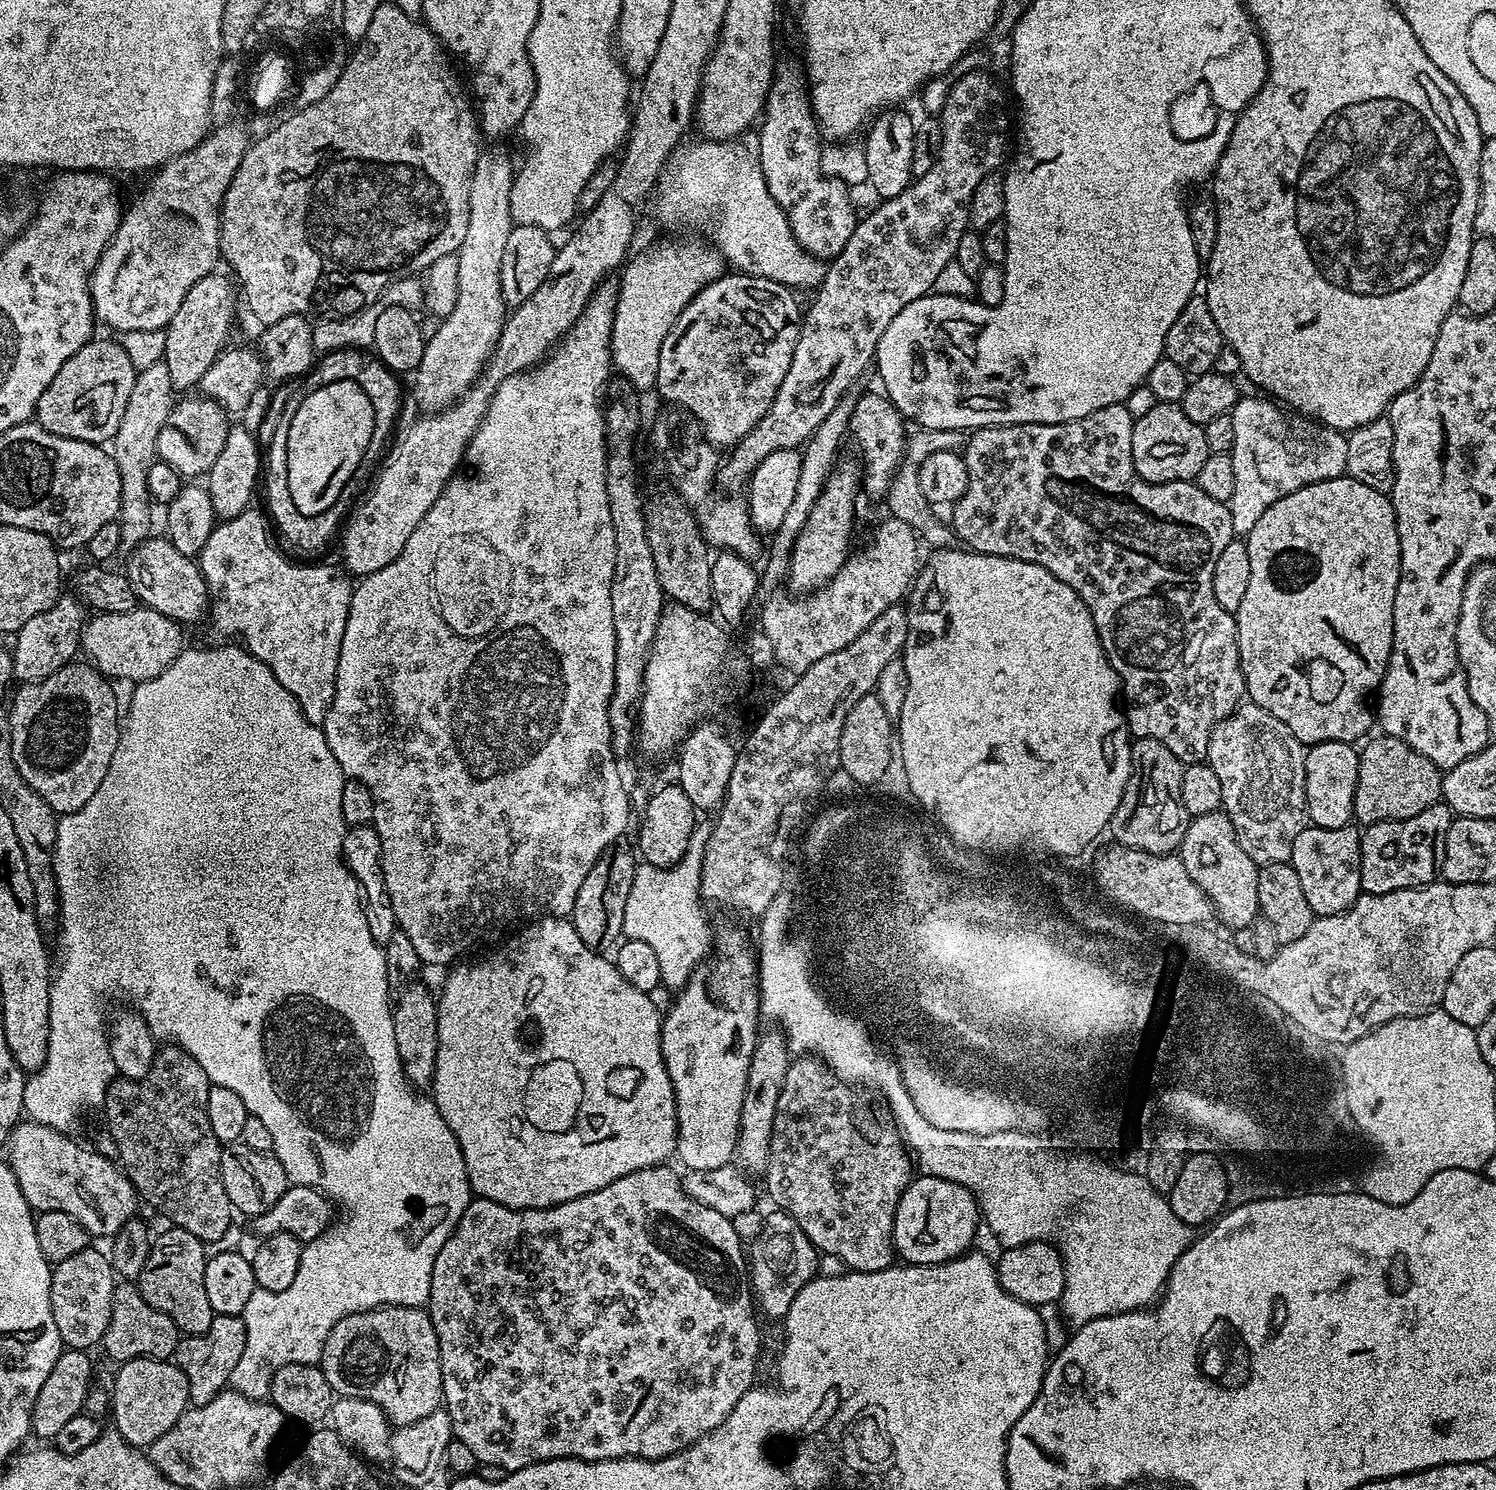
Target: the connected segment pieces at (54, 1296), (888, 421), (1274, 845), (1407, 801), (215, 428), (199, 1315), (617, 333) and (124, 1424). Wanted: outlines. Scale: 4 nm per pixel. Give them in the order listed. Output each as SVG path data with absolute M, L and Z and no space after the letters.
M95 1247L83 1248L78 1254L70 1254L62 1262L52 1268L50 1282L50 1310L54 1310L54 1326L58 1326L61 1345L72 1350L92 1350L99 1345L106 1334L106 1326L110 1326L112 1299L118 1283L118 1276L112 1269L112 1263L107 1255L95 1252Z
M866 391L858 402L854 416L850 418L849 433L851 439L856 439L856 448L860 451L858 460L862 465L863 491L869 492L872 496L884 498L888 495L892 479L895 478L900 463L906 459L906 431L904 432L906 420L892 405L887 395L877 392Z
M1251 702L1240 707L1222 722L1214 726L1210 734L1210 746L1206 763L1218 774L1222 785L1222 810L1230 818L1236 831L1238 842L1246 854L1257 865L1287 864L1294 850L1294 838L1306 826L1306 782L1304 781L1304 754L1306 746L1290 734L1283 722L1278 722L1274 714L1262 710Z
M1383 734L1374 736L1365 748L1359 749L1358 786L1352 807L1355 823L1367 826L1383 820L1414 818L1414 814L1422 814L1422 810L1437 803L1441 799L1441 769L1398 738Z
M196 394L193 400L180 400L172 405L172 412L158 432L157 457L163 463L174 466L182 478L203 477L214 466L218 454L222 454L229 427L229 413L217 400L209 400L200 394Z
M175 1226L165 1229L160 1237L157 1235L151 1241L149 1256L138 1277L140 1293L146 1302L150 1302L150 1306L154 1306L154 1310L162 1310L162 1314L170 1317L181 1333L190 1336L206 1334L214 1313L210 1298L206 1298L208 1256L204 1252L205 1241Z
M656 244L637 256L635 253L623 265L612 327L612 366L633 384L629 384L633 389L655 389L658 354L662 354L662 342L666 342L670 326L678 322L678 314L707 284L725 275L724 257L707 251L700 244Z
M138 1358L126 1360L119 1365L116 1381L110 1384L110 1420L113 1420L115 1431L133 1448L147 1449L178 1418L184 1409L189 1407L188 1383L186 1374L175 1362L168 1360L151 1360Z

